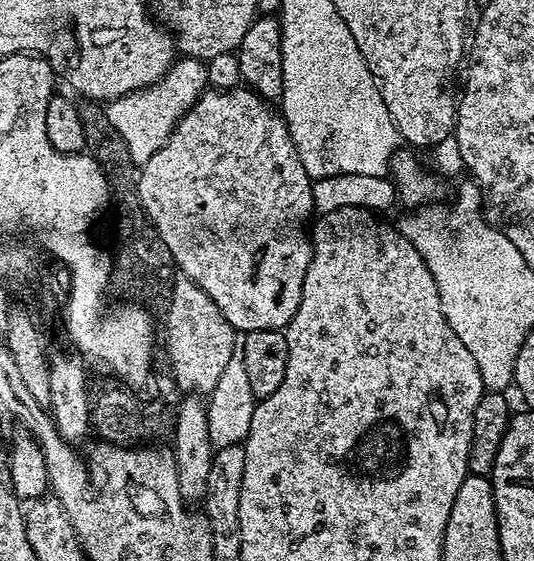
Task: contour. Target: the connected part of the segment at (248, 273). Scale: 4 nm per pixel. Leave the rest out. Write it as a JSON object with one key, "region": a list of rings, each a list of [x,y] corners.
{"region":[[[239,85],[230,91],[216,91],[207,89],[203,91],[192,109],[176,125],[167,141],[152,157],[148,157],[146,164],[141,166],[143,176],[142,189],[146,207],[150,215],[158,223],[156,229],[161,240],[167,245],[173,259],[173,266],[181,274],[188,276],[198,287],[208,293],[208,297],[219,306],[220,313],[234,326],[235,332],[247,333],[254,330],[284,329],[292,321],[296,309],[300,305],[300,297],[304,289],[304,277],[308,273],[310,253],[312,250],[312,216],[315,214],[313,205],[313,182],[308,177],[300,157],[296,153],[296,145],[288,133],[286,120],[277,110],[274,111],[267,100],[261,99],[254,91],[245,85]]]}

